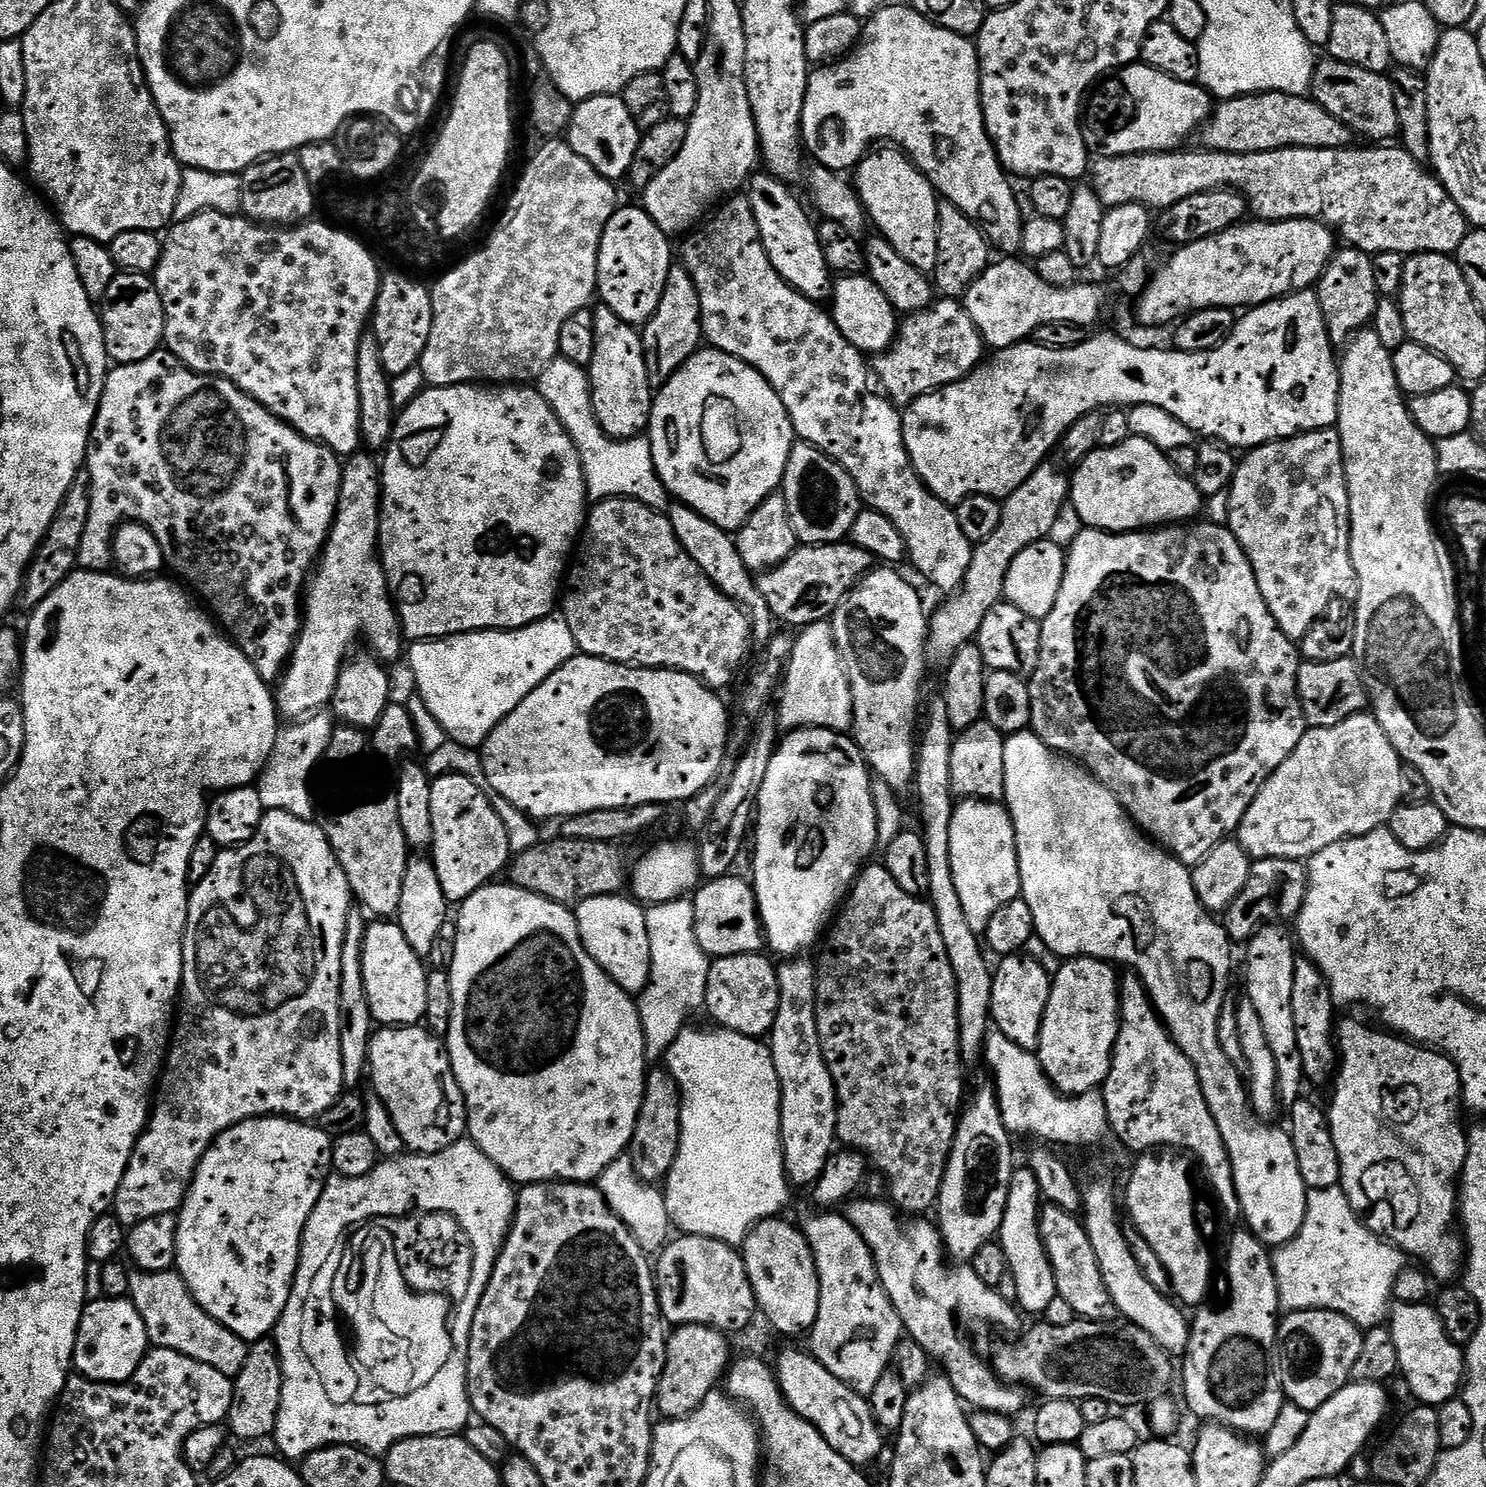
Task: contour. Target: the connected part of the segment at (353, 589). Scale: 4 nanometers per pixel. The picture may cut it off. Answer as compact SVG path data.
M361 450L354 456L347 457L344 464L344 473L342 474L342 486L340 487L340 497L338 498L338 506L336 507L336 517L332 523L332 528L328 532L328 541L325 542L320 554L320 559L315 565L314 571L311 573L310 579L306 584L306 591L302 596L302 623L300 626L300 636L296 639L296 644L292 647L292 658L288 661L279 681L278 687L275 689L274 699L276 702L276 711L281 717L285 716L285 721L296 722L301 718L307 718L313 714L321 711L323 704L324 707L331 705L332 695L336 689L336 683L338 682L338 674L340 668L343 666L345 660L349 659L350 653L353 651L352 643L355 642L359 636L364 636L364 640L369 644L371 651L374 653L377 660L381 662L389 662L388 660L401 659L402 653L406 648L406 640L402 635L402 629L400 627L400 617L396 610L396 605L392 599L392 593L388 591L388 575L384 573L384 565L378 555L378 541L380 538L380 498L382 495L382 489L380 487L380 470L381 465L367 451Z

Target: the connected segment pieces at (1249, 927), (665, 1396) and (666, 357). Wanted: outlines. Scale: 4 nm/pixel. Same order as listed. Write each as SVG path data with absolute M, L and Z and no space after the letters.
M1282 858L1255 861L1246 886L1242 886L1242 894L1234 898L1234 902L1222 916L1229 941L1247 942L1262 928L1276 926L1281 922L1295 921L1304 905L1307 889L1308 869L1301 861Z
M701 1324L679 1325L671 1331L665 1344L667 1358L664 1359L663 1374L657 1388L656 1406L665 1419L687 1418L700 1407L716 1385L727 1375L734 1353L730 1350L729 1337L716 1328Z
M673 263L670 274L666 274L662 302L658 302L658 310L654 310L647 324L643 325L642 339L648 381L653 386L664 384L701 347L702 329L698 286L694 286L694 278L690 278L683 263Z

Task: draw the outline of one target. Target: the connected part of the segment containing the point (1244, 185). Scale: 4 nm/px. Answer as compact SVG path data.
M1402 146L1356 147L1279 148L1269 152L1247 152L1246 154L1177 150L1143 152L1133 156L1100 156L1091 161L1090 184L1095 188L1105 209L1140 204L1149 210L1163 210L1186 198L1194 198L1194 194L1227 188L1240 193L1247 200L1248 212L1255 219L1265 222L1318 220L1321 224L1327 224L1329 228L1335 230L1345 245L1360 248L1369 254L1397 252L1405 258L1414 256L1418 252L1454 254L1458 246L1462 246L1462 238L1468 236L1470 225L1468 219L1462 214L1458 202L1450 198L1450 194L1439 179Z

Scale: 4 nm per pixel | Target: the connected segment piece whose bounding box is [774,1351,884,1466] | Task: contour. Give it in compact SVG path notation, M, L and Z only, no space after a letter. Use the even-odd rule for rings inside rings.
M807 1351L782 1353L774 1363L774 1371L788 1407L813 1424L842 1458L857 1466L865 1466L879 1458L884 1448L884 1440L880 1437L882 1429L874 1418L871 1403L861 1393L834 1378L834 1374Z

